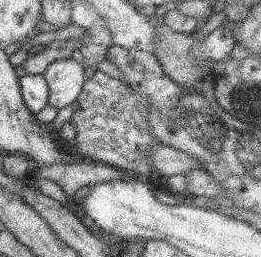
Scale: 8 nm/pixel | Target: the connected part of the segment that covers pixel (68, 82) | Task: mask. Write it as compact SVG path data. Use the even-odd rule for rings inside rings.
M71 58L54 60L52 64L48 64L42 72L49 90L47 105L58 111L72 104L83 85L82 73L82 64Z

